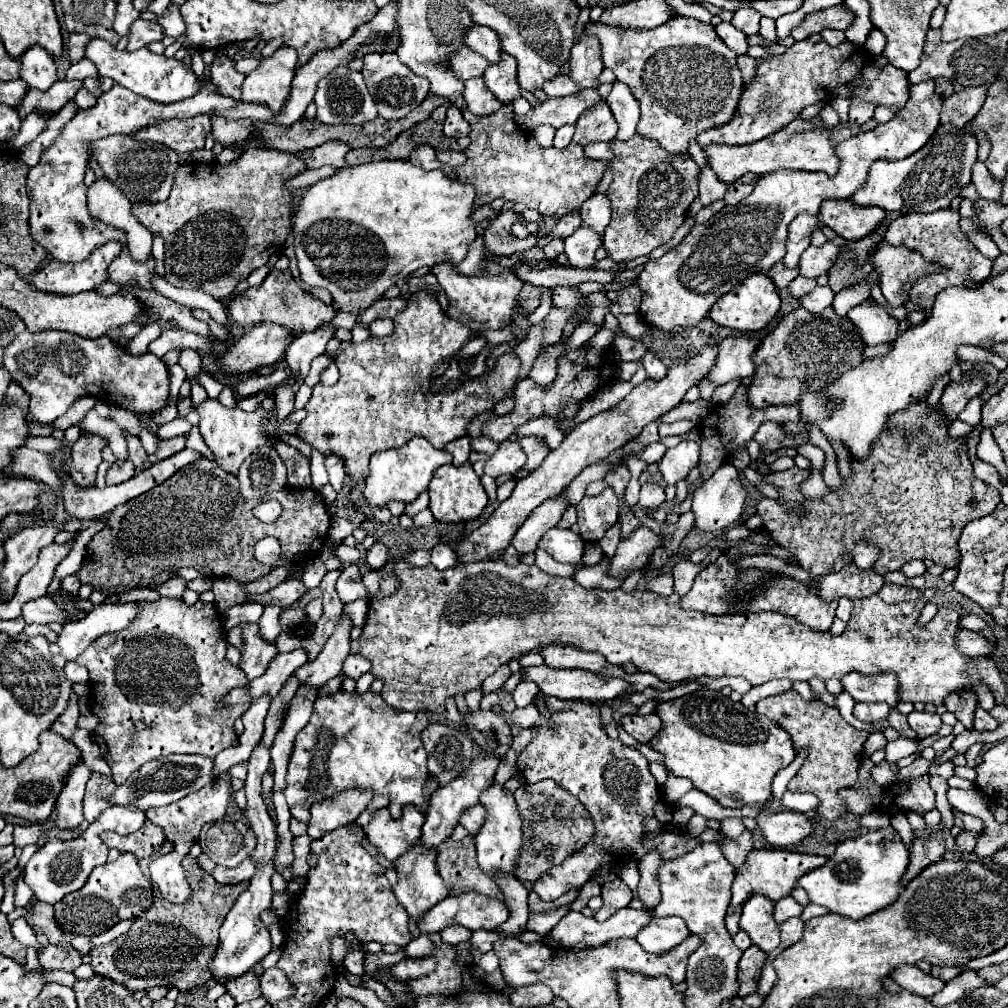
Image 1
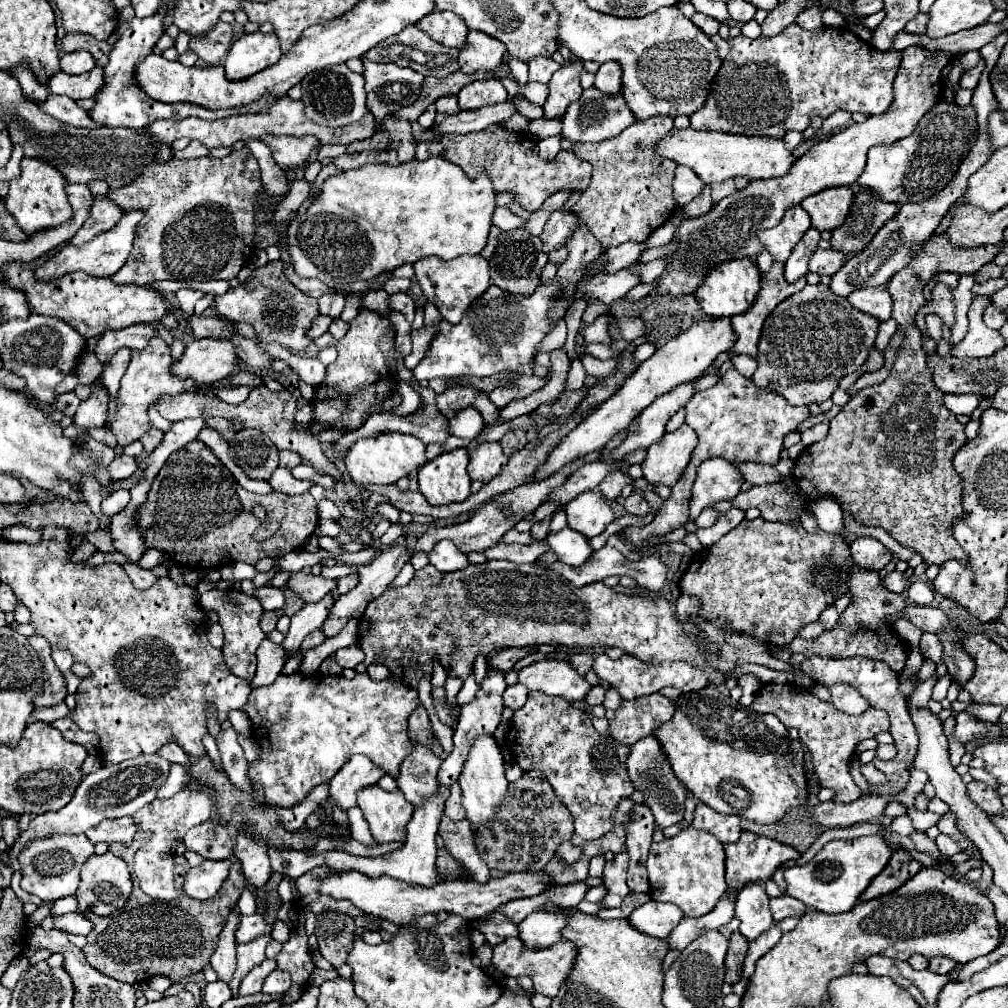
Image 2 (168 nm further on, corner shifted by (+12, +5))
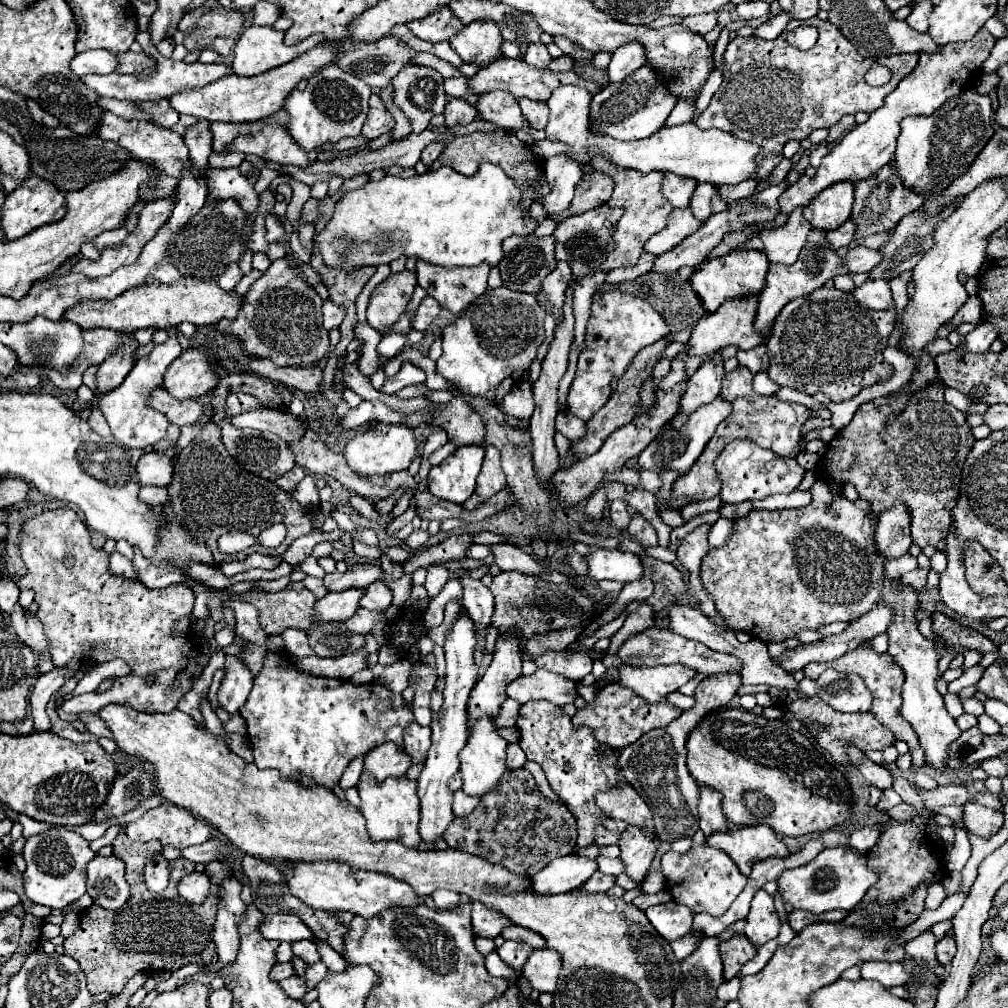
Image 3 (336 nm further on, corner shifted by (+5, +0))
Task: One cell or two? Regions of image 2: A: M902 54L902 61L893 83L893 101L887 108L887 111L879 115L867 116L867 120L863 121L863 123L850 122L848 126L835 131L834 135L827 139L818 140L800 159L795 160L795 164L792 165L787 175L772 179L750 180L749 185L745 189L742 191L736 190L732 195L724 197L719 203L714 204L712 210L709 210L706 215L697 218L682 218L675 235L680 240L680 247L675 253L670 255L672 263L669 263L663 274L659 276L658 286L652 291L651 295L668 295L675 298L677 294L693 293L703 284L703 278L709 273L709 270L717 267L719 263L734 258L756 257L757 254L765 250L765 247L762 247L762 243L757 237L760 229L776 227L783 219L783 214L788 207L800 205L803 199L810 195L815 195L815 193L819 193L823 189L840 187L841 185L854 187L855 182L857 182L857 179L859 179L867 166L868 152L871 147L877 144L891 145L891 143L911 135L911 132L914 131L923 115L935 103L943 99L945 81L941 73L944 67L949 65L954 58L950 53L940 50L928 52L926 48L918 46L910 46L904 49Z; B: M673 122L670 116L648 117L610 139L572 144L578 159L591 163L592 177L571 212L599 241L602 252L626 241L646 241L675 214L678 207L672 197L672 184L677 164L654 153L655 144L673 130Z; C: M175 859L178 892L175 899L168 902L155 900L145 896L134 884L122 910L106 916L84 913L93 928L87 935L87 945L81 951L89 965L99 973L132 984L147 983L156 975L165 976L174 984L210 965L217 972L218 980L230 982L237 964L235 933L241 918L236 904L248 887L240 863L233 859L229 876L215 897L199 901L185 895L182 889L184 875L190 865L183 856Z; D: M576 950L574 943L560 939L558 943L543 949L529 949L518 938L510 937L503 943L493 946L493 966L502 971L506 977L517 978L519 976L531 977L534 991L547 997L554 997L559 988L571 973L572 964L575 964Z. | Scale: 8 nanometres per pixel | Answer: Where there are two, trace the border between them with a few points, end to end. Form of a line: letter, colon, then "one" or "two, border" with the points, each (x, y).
A: one
B: one
C: two, border (235, 908), (226, 914), (222, 928), (217, 935), (214, 949), (210, 954), (209, 964)
D: one

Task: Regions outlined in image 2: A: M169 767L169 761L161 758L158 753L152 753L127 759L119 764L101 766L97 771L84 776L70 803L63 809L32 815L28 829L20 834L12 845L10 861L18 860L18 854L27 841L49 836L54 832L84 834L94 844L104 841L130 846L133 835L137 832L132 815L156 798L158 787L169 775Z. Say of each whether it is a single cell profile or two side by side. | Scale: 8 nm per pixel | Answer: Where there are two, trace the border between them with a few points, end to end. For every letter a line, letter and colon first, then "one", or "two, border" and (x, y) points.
A: two, border (131, 816), (104, 818), (83, 833)

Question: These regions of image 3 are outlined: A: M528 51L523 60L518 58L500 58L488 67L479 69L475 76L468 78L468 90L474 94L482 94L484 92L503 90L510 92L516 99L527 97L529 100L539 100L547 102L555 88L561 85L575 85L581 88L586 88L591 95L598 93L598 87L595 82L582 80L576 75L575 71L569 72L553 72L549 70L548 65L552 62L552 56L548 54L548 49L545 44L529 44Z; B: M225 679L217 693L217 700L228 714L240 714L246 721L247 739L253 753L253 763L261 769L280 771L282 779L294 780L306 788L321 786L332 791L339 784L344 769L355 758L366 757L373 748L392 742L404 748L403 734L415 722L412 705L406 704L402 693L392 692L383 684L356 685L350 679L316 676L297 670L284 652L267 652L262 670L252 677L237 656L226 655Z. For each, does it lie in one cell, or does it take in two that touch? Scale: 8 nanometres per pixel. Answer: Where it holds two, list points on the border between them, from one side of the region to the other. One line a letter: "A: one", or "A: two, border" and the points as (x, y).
A: two, border (523, 61), (540, 70), (548, 70)
B: two, border (255, 677), (245, 701), (238, 709), (239, 711)

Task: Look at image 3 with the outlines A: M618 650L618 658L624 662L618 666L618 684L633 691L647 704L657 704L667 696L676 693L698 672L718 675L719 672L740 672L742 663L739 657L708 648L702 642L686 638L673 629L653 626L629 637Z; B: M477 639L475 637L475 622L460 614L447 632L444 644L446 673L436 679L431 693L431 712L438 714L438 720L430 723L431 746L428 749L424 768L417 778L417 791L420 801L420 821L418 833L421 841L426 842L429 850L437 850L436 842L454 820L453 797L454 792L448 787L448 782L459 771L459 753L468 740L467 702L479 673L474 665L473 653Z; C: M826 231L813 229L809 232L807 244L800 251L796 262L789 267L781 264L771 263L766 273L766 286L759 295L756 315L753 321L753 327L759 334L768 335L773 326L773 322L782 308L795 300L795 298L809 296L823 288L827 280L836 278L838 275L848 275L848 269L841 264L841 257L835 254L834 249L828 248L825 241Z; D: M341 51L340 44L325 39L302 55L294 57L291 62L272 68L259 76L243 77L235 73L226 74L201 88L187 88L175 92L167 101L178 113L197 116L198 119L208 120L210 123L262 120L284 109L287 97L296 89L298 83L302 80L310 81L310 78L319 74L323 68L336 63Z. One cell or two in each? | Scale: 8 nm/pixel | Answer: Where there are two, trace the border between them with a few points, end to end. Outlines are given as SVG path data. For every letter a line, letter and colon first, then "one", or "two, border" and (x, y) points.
A: two, border (624, 663), (651, 666), (679, 662), (696, 672)
B: two, border (445, 676), (442, 695), (439, 713)
C: one
D: one

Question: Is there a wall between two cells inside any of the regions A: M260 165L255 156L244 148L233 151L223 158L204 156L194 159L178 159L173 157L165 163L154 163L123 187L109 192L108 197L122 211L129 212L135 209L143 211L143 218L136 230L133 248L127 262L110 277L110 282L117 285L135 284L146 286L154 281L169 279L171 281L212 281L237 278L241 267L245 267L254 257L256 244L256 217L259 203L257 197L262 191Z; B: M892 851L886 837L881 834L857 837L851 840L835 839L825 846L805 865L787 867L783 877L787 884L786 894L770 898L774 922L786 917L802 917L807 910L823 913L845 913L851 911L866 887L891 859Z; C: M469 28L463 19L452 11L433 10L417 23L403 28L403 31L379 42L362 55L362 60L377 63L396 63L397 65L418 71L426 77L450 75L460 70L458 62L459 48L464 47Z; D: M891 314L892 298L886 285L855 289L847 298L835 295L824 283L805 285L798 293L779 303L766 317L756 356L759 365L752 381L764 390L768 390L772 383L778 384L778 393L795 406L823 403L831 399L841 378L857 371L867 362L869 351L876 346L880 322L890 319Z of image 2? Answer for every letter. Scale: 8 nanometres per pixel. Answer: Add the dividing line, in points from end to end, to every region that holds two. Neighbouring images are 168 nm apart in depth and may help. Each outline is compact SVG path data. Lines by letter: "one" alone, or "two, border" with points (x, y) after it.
A: one
B: two, border (785, 894), (800, 900), (808, 909)
C: two, border (413, 24), (423, 30), (434, 41), (441, 42), (445, 46), (458, 48)
D: two, border (846, 299), (859, 310), (873, 315), (880, 321)

